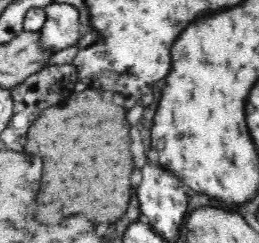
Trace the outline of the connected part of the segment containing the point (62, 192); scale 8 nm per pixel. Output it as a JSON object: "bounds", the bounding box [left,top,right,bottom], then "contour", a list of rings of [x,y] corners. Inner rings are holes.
{"bounds":[26,90,132,224],"contour":[[[86,90],[72,94],[58,106],[46,108],[30,126],[26,144],[26,152],[34,152],[44,160],[36,220],[44,224],[60,222],[60,218],[80,212],[96,224],[118,220],[128,210],[132,196],[130,130],[126,110],[112,104],[112,92]],[[72,168],[78,168],[78,172]]]}

